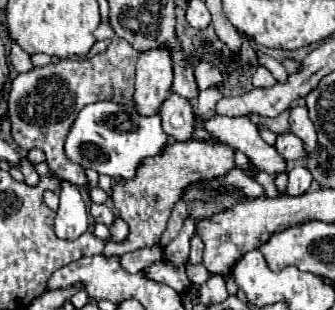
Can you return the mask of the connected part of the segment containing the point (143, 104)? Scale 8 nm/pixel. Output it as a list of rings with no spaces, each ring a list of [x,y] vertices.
[[[152,49],[136,61],[136,91],[134,109],[140,115],[156,115],[160,105],[170,95],[172,61],[168,49]]]

